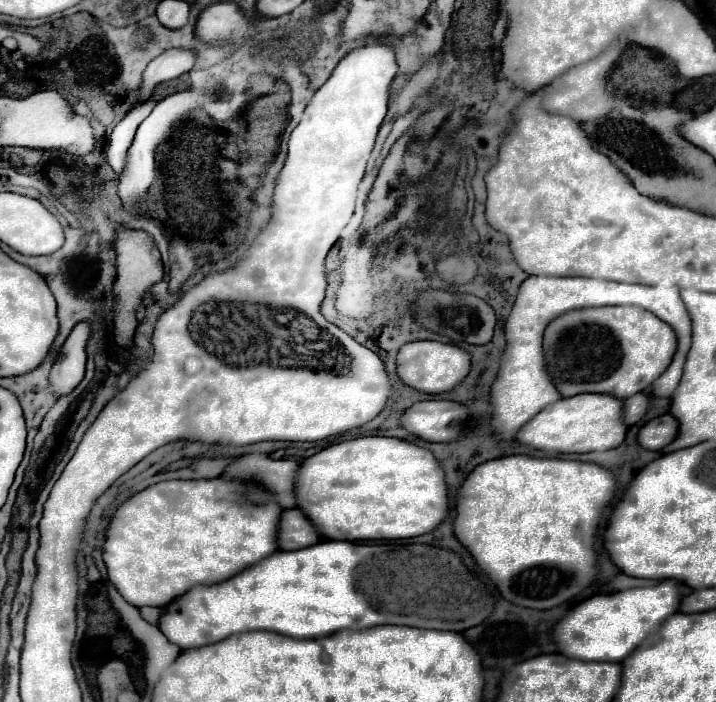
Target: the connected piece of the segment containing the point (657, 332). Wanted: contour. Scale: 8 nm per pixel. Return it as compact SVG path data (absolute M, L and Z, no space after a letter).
M598 307L570 311L554 319L544 333L546 367L564 397L608 393L620 399L646 391L672 363L676 335L640 307Z

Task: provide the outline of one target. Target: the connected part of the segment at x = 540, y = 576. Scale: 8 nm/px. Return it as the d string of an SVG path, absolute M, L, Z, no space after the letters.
M510 455L510 457L492 459L492 461L478 465L472 471L472 475L468 475L464 485L460 487L458 503L456 503L458 515L456 515L456 523L454 523L454 533L460 539L460 543L474 555L474 561L480 565L480 569L484 569L490 575L490 579L498 585L502 597L506 597L508 601L512 601L516 605L530 607L530 609L552 609L552 607L570 603L580 593L584 593L592 585L592 581L596 581L596 577L598 577L598 557L596 557L596 549L594 549L596 533L598 533L598 525L600 525L604 509L614 499L616 485L618 485L616 475L610 469L600 467L596 463L564 461L564 459L538 459L538 457L530 457L530 455Z

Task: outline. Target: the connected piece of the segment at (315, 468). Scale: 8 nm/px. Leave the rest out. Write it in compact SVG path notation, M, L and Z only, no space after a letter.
M358 437L330 445L308 457L300 465L296 497L300 509L312 519L322 537L338 541L418 537L438 529L440 523L450 515L448 485L440 461L432 451L394 437Z

